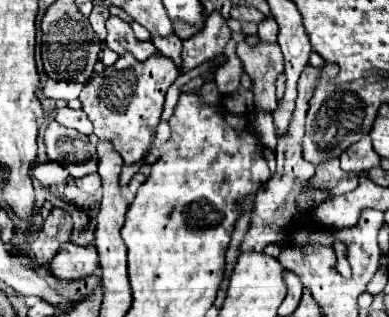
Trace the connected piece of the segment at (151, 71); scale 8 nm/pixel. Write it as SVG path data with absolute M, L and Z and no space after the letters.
M131 53L119 57L119 61L95 77L81 89L83 111L91 119L95 127L95 135L99 139L107 139L121 153L125 165L139 167L145 153L153 143L155 129L161 121L161 111L165 103L165 93L179 77L179 69L173 59L155 53L147 61L137 61Z

